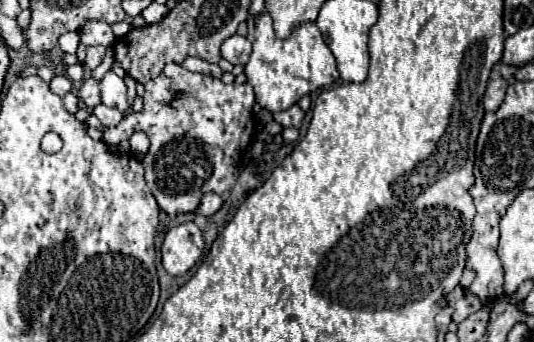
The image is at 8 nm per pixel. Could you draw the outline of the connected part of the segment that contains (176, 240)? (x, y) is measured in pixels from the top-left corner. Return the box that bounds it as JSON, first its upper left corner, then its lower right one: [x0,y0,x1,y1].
[161,223,203,275]

